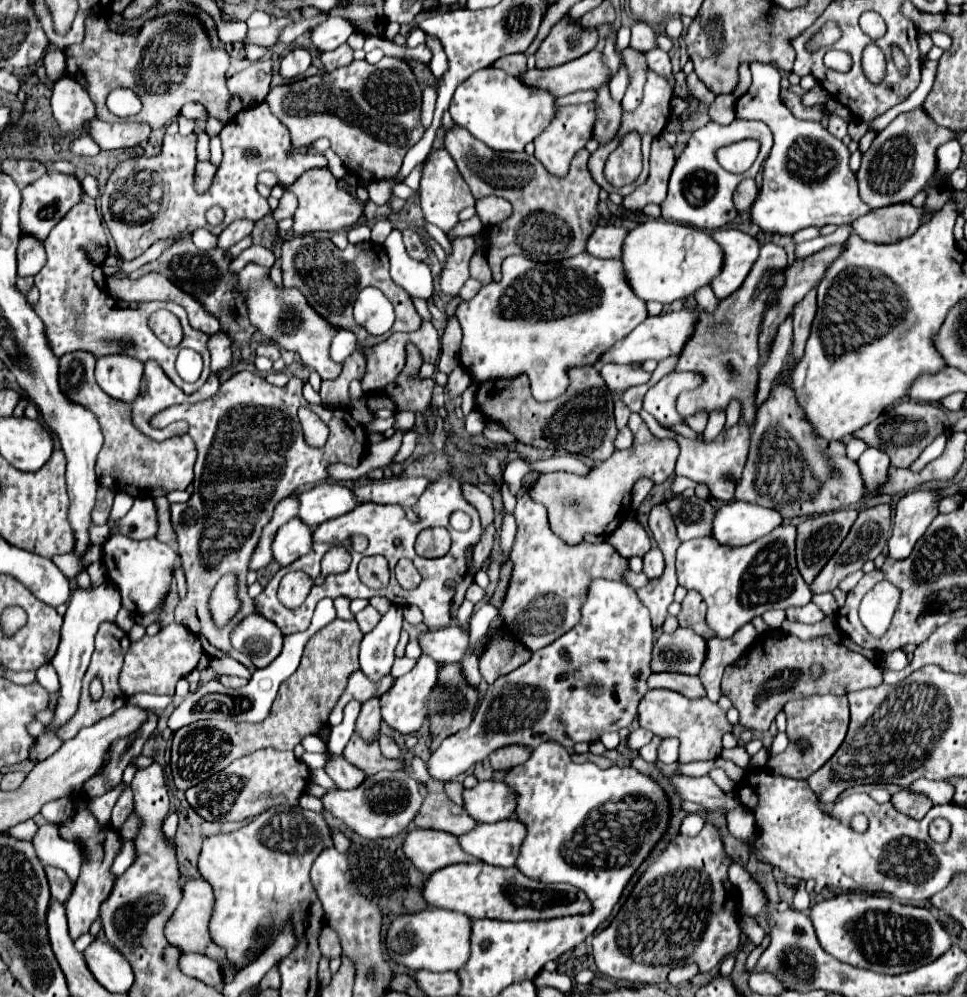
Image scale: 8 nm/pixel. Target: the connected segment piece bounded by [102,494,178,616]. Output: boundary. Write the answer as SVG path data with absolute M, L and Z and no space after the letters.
M116 494L114 506L110 512L110 536L102 544L102 562L108 574L108 580L120 590L122 598L122 608L130 610L136 616L142 616L146 612L152 612L160 602L164 602L166 594L170 592L172 586L172 568L178 558L176 550L156 538L150 540L132 540L124 534L118 532L118 520L126 516L126 512L132 508L134 498L130 494Z

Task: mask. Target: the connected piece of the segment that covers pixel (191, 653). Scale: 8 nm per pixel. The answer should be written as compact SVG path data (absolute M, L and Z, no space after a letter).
M168 624L160 634L156 634L156 638L144 636L142 640L130 642L124 668L120 672L120 688L126 692L126 696L132 696L136 692L174 694L176 682L196 668L202 654L202 644L184 624Z

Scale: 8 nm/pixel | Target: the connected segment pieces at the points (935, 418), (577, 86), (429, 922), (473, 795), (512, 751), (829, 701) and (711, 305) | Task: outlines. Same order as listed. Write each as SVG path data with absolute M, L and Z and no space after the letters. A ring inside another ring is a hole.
M902 400L900 404L884 410L884 414L880 414L880 418L876 418L870 424L856 430L854 436L858 440L866 442L866 446L886 452L890 456L894 468L908 468L920 456L920 452L936 436L946 434L946 430L948 430L948 418L942 408L938 408L936 404L920 404L914 400Z
M592 50L586 56L556 68L526 70L518 78L526 86L540 86L558 98L578 90L596 90L602 82L608 82L608 70L602 64L602 54Z
M428 908L416 914L404 914L396 918L386 932L386 954L392 962L402 964L410 970L458 970L470 956L470 928L472 920L468 920L464 914L456 914L450 910Z
M484 780L462 792L464 810L476 822L500 822L514 814L516 798L502 780Z
M506 746L506 748L500 748L490 754L490 764L494 766L494 770L504 772L512 766L524 764L530 758L530 754L532 754L532 750L528 750L526 746Z
M826 694L826 696L808 696L802 700L792 700L784 706L784 712L788 716L788 738L790 744L782 754L776 754L770 758L766 768L772 774L788 776L788 778L808 778L816 770L820 770L840 748L844 742L846 730L848 730L848 700L846 696L836 696L836 694ZM798 738L808 738L810 748L806 752L800 752L794 746L794 740Z
M702 286L702 288L698 288L698 290L694 292L694 298L696 298L696 302L700 304L700 308L710 310L710 312L712 312L712 310L716 308L716 304L718 304L718 300L714 298L710 286Z

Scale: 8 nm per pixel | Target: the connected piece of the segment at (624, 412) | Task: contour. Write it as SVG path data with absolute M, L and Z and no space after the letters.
M616 400L614 414L616 414L616 426L618 426L618 430L622 430L628 424L628 416L630 416L630 410L626 408L626 404L622 400Z

